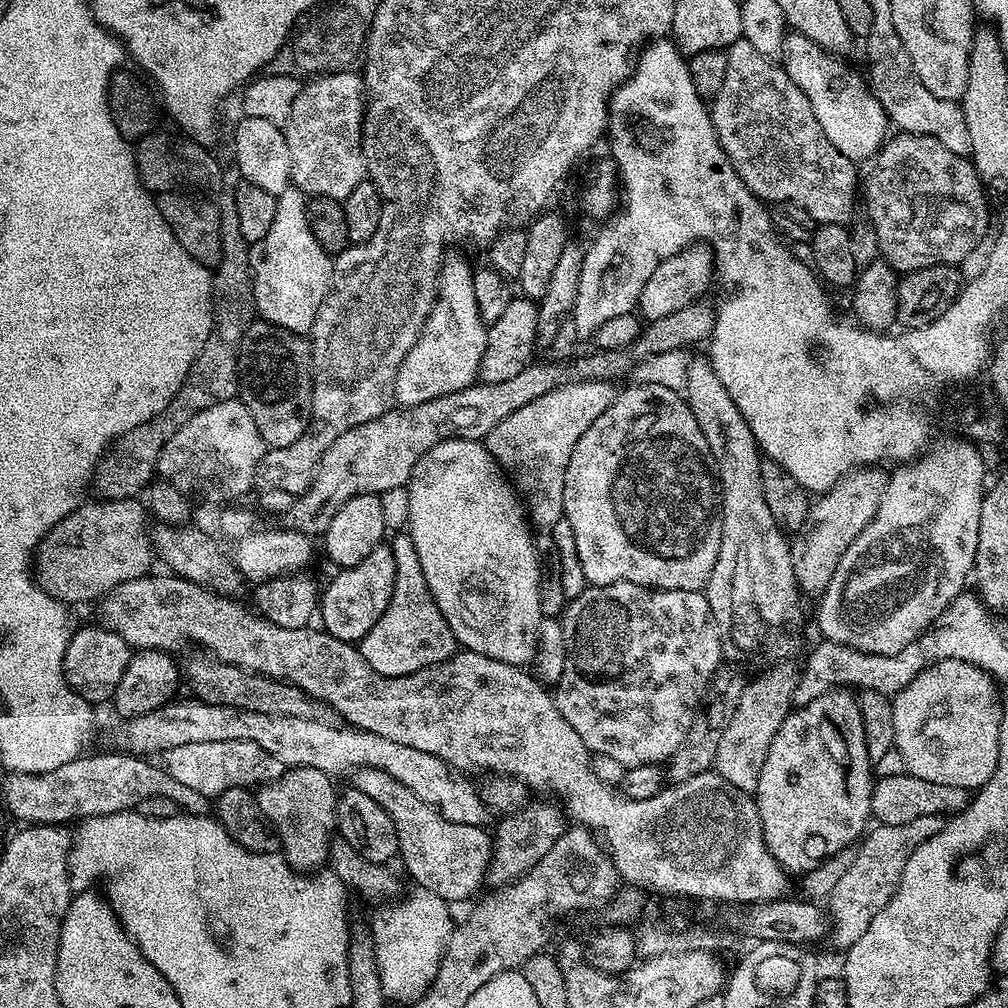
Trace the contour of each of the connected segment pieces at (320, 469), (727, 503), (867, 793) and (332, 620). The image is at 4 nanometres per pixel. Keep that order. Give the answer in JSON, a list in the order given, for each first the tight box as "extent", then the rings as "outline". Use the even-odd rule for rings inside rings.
[{"extent":[283,298,716,537],"outline":[[[701,298],[690,306],[682,306],[678,314],[666,314],[666,318],[647,321],[638,339],[622,350],[592,350],[589,356],[577,354],[570,360],[552,360],[548,364],[530,362],[518,370],[514,378],[506,378],[506,382],[477,382],[462,390],[454,390],[454,394],[430,398],[430,402],[422,402],[413,408],[393,406],[378,418],[346,430],[346,434],[330,442],[316,468],[315,478],[301,496],[295,497],[292,508],[283,513],[283,523],[307,536],[323,537],[334,514],[338,514],[338,510],[342,510],[350,498],[367,492],[383,494],[395,488],[404,488],[411,480],[414,466],[422,454],[438,446],[438,442],[483,441],[492,433],[494,426],[498,426],[498,422],[510,418],[514,410],[522,410],[522,406],[534,402],[534,398],[550,394],[550,390],[558,390],[574,382],[615,381],[616,376],[627,377],[646,358],[667,352],[683,352],[691,349],[691,344],[700,344],[703,340],[705,343],[711,337],[712,326],[716,321],[713,305],[708,305],[706,301]]]},{"extent":[682,355,798,657],"outline":[[[693,355],[689,359],[686,386],[682,395],[688,402],[689,410],[694,414],[694,422],[698,422],[698,430],[702,430],[706,438],[706,446],[710,446],[712,467],[718,481],[720,549],[718,562],[714,562],[714,570],[710,570],[706,595],[723,647],[727,651],[729,648],[736,656],[756,656],[759,652],[772,652],[775,648],[780,648],[781,654],[784,655],[781,657],[791,657],[788,655],[792,652],[792,644],[784,633],[784,627],[796,616],[796,596],[798,597],[792,570],[792,546],[789,537],[777,526],[769,508],[766,507],[760,477],[760,448],[746,418],[742,418],[742,410],[734,406],[734,398],[730,398],[726,386],[722,386],[722,378],[718,378],[718,374],[712,369],[712,361],[707,355]]]},{"extent":[754,690,874,874],"outline":[[[835,690],[822,694],[808,705],[802,705],[789,711],[788,717],[782,722],[778,734],[774,734],[774,742],[770,742],[770,750],[766,754],[766,762],[762,762],[762,774],[758,778],[758,786],[754,799],[758,806],[758,814],[762,822],[762,834],[770,854],[789,874],[812,874],[823,860],[829,860],[844,848],[851,848],[865,835],[869,827],[868,820],[872,816],[872,785],[874,783],[874,764],[868,759],[866,738],[863,734],[863,720],[857,697],[848,690]]]},{"extent":[318,542,394,642],"outline":[[[382,542],[377,548],[370,550],[370,554],[366,554],[366,558],[358,562],[358,566],[339,569],[335,574],[337,576],[325,588],[323,585],[322,595],[318,600],[318,620],[321,620],[319,623],[323,631],[334,638],[358,642],[372,629],[374,622],[378,622],[378,618],[386,614],[386,606],[390,606],[390,598],[394,594],[394,554],[391,543]]]}]

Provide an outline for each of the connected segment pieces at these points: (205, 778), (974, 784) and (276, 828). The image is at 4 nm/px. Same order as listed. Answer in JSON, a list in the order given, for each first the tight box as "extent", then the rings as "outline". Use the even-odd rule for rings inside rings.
[{"extent":[162,742,266,798],"outline":[[[186,742],[182,746],[169,748],[163,753],[162,767],[170,774],[170,778],[178,778],[182,786],[190,786],[190,790],[198,790],[198,794],[215,798],[231,788],[248,788],[255,785],[265,755],[266,753],[254,742]]]},{"extent":[892,659,1002,790],"outline":[[[940,659],[935,663],[929,663],[926,668],[921,670],[921,672],[913,678],[908,686],[892,696],[895,748],[901,752],[907,775],[917,776],[926,782],[942,782],[942,786],[958,786],[959,788],[969,790],[978,790],[981,788],[981,786],[992,777],[994,770],[998,766],[998,730],[1000,729],[1002,701],[1000,701],[999,694],[996,693],[996,687],[998,687],[998,684],[993,677],[989,676],[978,666],[972,665],[970,662]]]},{"extent":[255,768,338,874],"outline":[[[287,768],[278,778],[261,783],[255,789],[256,801],[262,810],[262,814],[268,819],[272,831],[278,841],[279,851],[282,853],[286,863],[292,869],[301,874],[312,874],[323,869],[328,863],[328,851],[336,826],[336,802],[338,799],[338,788],[335,788],[333,777],[327,776],[317,768]]]}]

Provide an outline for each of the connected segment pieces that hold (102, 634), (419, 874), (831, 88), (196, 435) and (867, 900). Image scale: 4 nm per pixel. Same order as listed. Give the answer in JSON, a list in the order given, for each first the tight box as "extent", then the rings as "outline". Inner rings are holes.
[{"extent":[64,623,133,706],"outline":[[[99,623],[89,628],[77,627],[68,639],[66,654],[64,655],[64,677],[72,689],[84,701],[93,706],[99,706],[113,699],[116,695],[118,682],[126,672],[133,649],[112,628],[106,628]],[[97,624],[97,625],[96,625]]]},{"extent":[350,768,494,902],"outline":[[[357,768],[350,784],[351,787],[362,790],[362,794],[370,794],[370,798],[374,798],[374,802],[378,802],[378,806],[382,806],[382,810],[390,814],[394,822],[394,830],[398,834],[399,859],[401,861],[404,859],[405,870],[417,880],[415,883],[419,887],[432,891],[447,902],[468,900],[479,890],[480,884],[482,888],[488,875],[488,864],[492,861],[494,843],[493,837],[489,833],[487,836],[484,828],[450,822],[437,808],[422,802],[422,798],[418,798],[410,789],[402,786],[402,782],[390,778],[390,774],[386,774],[381,768]]]},{"extent":[784,31,890,162],"outline":[[[789,31],[784,39],[784,73],[792,79],[794,86],[798,86],[798,90],[802,90],[802,94],[806,94],[806,102],[810,102],[810,110],[814,110],[814,118],[818,118],[822,134],[826,134],[837,150],[846,154],[846,158],[868,162],[884,147],[890,121],[871,87],[840,60],[843,59],[819,48],[801,32]]]},{"extent":[156,398,265,506],"outline":[[[237,398],[218,402],[218,406],[210,406],[210,410],[194,414],[194,418],[190,418],[190,422],[186,422],[186,426],[179,428],[170,442],[162,446],[156,471],[159,479],[174,485],[185,496],[197,496],[200,500],[224,506],[253,491],[258,462],[265,451],[264,439],[258,434],[258,426],[254,426],[254,418],[250,418],[250,410],[246,410],[244,403]]]},{"extent":[826,816,945,950],"outline":[[[942,816],[914,818],[914,822],[902,822],[902,826],[877,823],[876,829],[873,827],[859,841],[850,870],[842,874],[838,886],[834,886],[834,890],[826,897],[826,911],[830,917],[830,936],[831,939],[836,939],[840,950],[854,946],[854,942],[858,942],[858,938],[866,934],[866,929],[870,927],[870,922],[874,922],[878,910],[882,910],[882,906],[890,902],[896,887],[900,885],[902,870],[906,870],[906,862],[910,854],[914,854],[914,850],[922,846],[926,838],[934,838],[934,834],[938,834],[938,830],[942,830],[945,823],[945,817]]]}]

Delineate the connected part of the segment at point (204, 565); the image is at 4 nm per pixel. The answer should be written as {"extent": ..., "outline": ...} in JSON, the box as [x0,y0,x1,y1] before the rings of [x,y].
{"extent":[150,523,242,597],"outline":[[[153,523],[150,528],[153,553],[159,559],[161,556],[172,567],[169,569],[184,580],[201,584],[202,587],[222,596],[239,597],[242,577],[236,565],[232,563],[231,555],[225,549],[224,552],[220,549],[221,541],[215,535],[207,536],[202,529],[192,527]]]}

